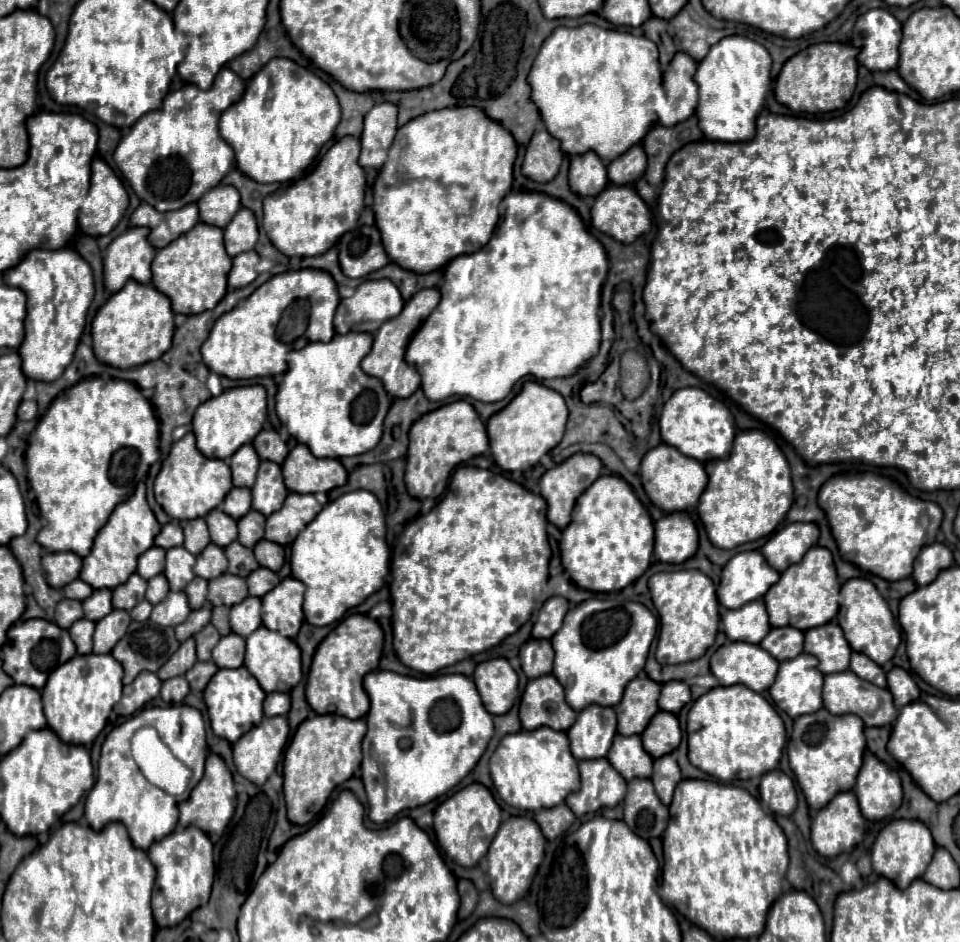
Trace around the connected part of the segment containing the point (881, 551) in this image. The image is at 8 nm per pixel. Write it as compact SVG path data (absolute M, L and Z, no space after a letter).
M873 473L831 477L819 491L819 507L825 511L825 515L829 519L831 533L839 545L841 559L881 577L885 581L899 581L899 579L911 577L915 557L919 555L921 547L935 543L937 531L939 531L941 519L943 519L943 511L939 505L929 503L929 507L927 507L925 501L911 497L895 481L873 475Z

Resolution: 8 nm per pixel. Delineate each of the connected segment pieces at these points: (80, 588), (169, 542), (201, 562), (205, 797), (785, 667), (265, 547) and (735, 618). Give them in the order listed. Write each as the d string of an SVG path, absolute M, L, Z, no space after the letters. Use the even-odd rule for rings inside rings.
M75 579L75 581L71 581L69 585L63 587L63 595L65 595L67 599L83 601L83 599L87 599L91 593L93 593L93 589L91 589L85 581L81 581L81 579Z
M171 521L167 525L163 525L161 533L157 535L155 539L155 545L161 547L161 549L169 549L169 547L179 547L183 545L183 529L181 529L181 523L177 521Z
M209 543L199 555L195 565L195 575L201 579L215 579L227 571L227 559L221 547Z
M211 753L205 761L205 775L203 775L201 783L197 783L197 787L191 791L189 799L183 801L179 807L179 811L181 811L179 825L181 827L195 825L195 827L201 827L201 831L205 831L207 835L221 835L225 831L229 819L233 817L235 805L237 805L237 793L235 793L235 785L233 785L233 775L221 757Z
M801 653L795 659L783 661L769 693L773 703L789 717L807 715L823 707L821 699L823 675L817 669L813 655Z
M265 539L259 541L253 547L253 551L255 551L255 557L257 557L259 565L261 567L267 567L271 571L279 571L281 565L283 565L283 561L285 561L283 547L277 545L277 543L273 543L273 541L265 541Z
M753 601L737 611L725 611L723 627L729 641L745 641L745 643L761 643L761 639L771 631L769 617L765 611L765 603Z

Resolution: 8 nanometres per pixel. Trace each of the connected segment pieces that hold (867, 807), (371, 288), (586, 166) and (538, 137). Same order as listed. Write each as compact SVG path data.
M867 753L863 759L853 791L857 791L861 813L869 821L891 817L903 801L899 775L871 753Z
M389 279L363 281L351 297L341 299L337 313L335 313L335 333L345 335L349 331L365 331L365 333L373 335L373 333L377 333L381 323L397 317L401 313L401 309L403 309L401 293Z
M593 151L571 159L569 187L575 195L597 197L607 187L607 183L607 169Z
M537 131L527 145L525 161L523 161L523 175L537 183L549 183L561 165L563 153L559 149L559 141L551 137L547 131Z

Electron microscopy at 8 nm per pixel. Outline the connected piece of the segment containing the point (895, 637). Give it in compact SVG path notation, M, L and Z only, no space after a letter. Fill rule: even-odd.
M849 579L843 583L837 621L853 651L861 651L863 655L869 655L869 659L873 659L881 667L893 659L897 645L901 643L901 633L899 633L899 627L895 625L895 619L893 619L893 613L889 611L887 601L879 595L877 587L871 581Z

